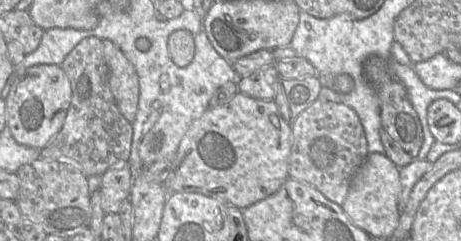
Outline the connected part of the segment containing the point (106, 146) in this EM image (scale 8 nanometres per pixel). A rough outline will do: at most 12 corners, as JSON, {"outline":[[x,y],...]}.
{"outline":[[102,39],[60,66],[71,84],[62,128],[40,159],[87,178],[128,162],[132,123],[110,89]]}

